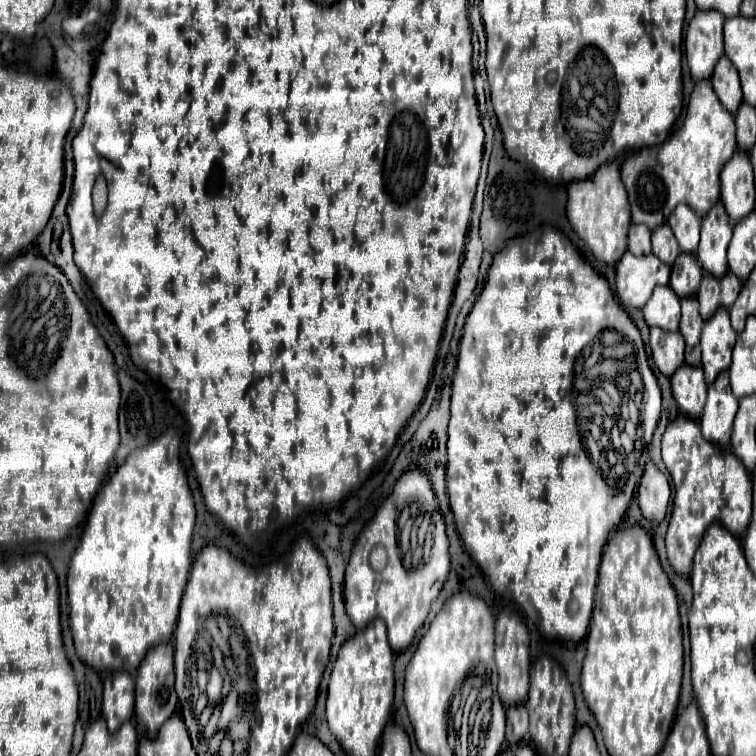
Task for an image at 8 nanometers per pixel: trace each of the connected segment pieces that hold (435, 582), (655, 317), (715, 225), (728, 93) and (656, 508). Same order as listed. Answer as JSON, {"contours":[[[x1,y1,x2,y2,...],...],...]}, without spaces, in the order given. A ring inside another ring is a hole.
{"contours":[[[415,465,415,467,411,467,411,471,403,473,397,479,393,493,381,503,375,517,367,523,367,527,357,537,357,543,353,545,351,559,347,563,345,585,343,585,347,615,351,617,355,627,365,627,365,623,369,623,369,619,381,617,387,625,391,647,395,651,403,651,413,641,417,629,421,629,421,625,425,623,429,607,435,601,435,597,439,595,439,591,443,589,443,583,445,583,449,571,451,571,449,539,447,539,447,529,445,529,443,515,439,511,437,497,433,493,433,483,431,483,427,471,419,465],[413,501,427,503,427,507,431,511,433,551,431,551,431,559,427,565,423,565,421,569,407,571,403,567,403,561,401,561,401,555,397,549,397,515,399,515,399,509,403,509,405,505,409,505],[377,545,385,547,385,551,387,551,387,565,383,571,373,571,369,565,369,555,371,555,373,547,377,547]],[[669,285,655,287,649,303,643,307,643,315,649,327,661,327,663,331,677,331,681,319,677,293]],[[717,201,701,219,701,241,697,247,697,261,711,275,725,275,727,245,731,241,733,225,723,201]],[[725,55,715,63,715,69,711,73,711,85,713,85,719,101,725,105,725,109,735,113,739,103,743,101,741,83,739,83,737,69]],[[647,461,645,465,645,473,641,477,637,497,639,497,639,507,647,519,661,521,665,517,671,491,665,475,657,469,653,461]]]}

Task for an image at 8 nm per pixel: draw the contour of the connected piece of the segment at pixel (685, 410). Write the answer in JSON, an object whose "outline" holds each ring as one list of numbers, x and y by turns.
{"outline":[[687,363,681,365,671,375,671,387,673,387,673,397,679,405,679,411,683,415,699,419,705,407,705,397,707,397,703,367,693,367]]}

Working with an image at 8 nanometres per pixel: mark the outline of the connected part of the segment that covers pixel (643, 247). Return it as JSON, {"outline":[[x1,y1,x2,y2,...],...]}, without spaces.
{"outline":[[631,225,627,237,627,249,635,255,651,253,651,231,645,225]]}

